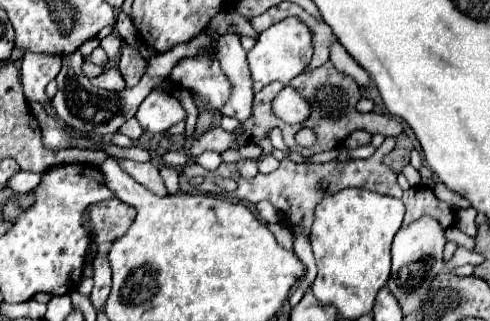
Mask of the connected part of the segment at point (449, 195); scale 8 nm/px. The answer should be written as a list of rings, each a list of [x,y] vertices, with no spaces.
[[[442,183],[435,185],[433,188],[433,192],[435,196],[441,201],[447,202],[448,204],[452,204],[461,209],[466,209],[471,206],[464,197],[448,190],[446,186]]]

